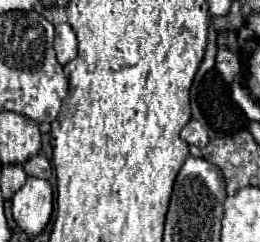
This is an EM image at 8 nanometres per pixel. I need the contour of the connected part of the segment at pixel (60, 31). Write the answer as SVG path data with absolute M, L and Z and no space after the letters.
M68 23L56 25L56 39L54 39L54 49L56 49L56 57L60 65L66 65L68 61L72 61L76 57L76 35L72 31L72 27Z

